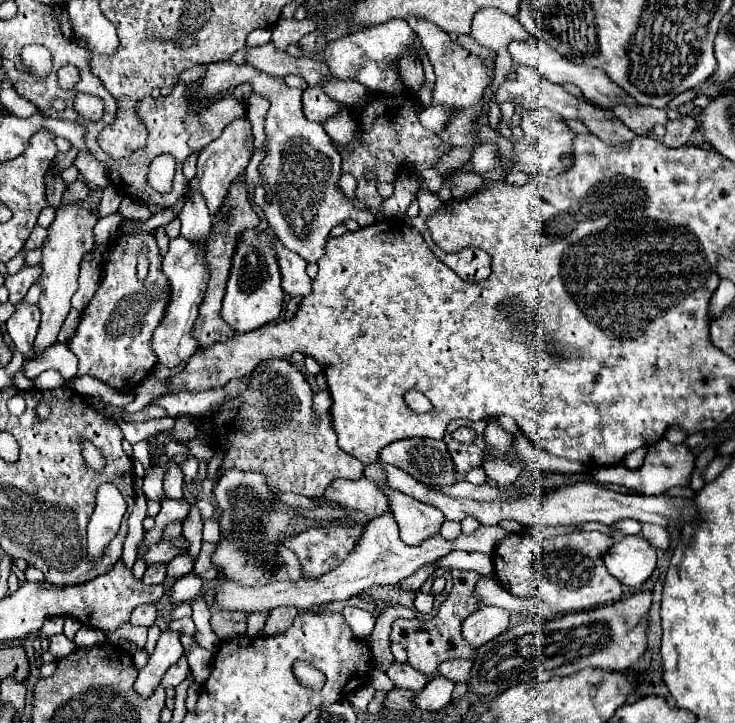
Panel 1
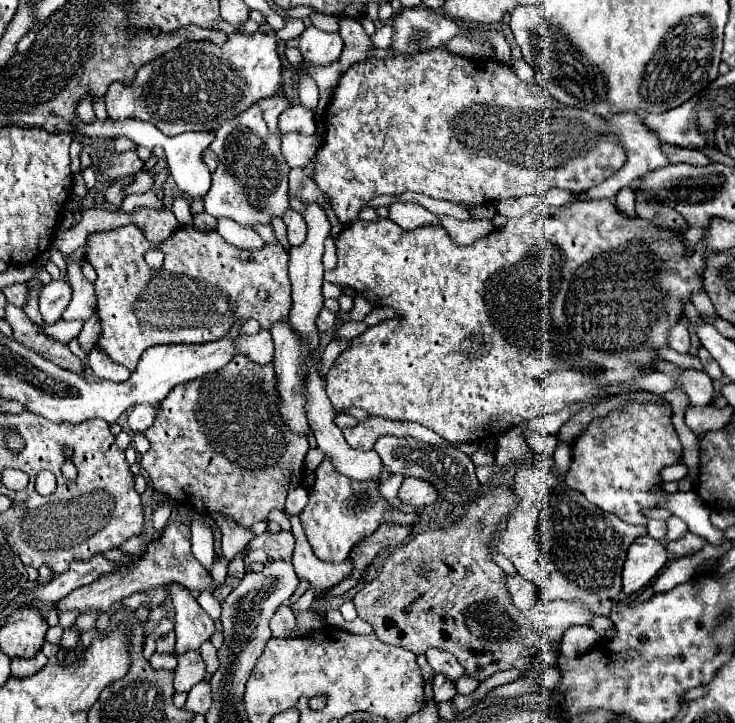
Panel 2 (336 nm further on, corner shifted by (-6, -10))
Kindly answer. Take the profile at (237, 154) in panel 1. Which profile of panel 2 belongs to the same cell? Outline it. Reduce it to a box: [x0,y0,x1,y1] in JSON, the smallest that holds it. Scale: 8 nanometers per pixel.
[260,94,290,132]

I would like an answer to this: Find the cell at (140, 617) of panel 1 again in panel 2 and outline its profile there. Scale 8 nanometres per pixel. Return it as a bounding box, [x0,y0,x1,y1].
[158,632,176,654]

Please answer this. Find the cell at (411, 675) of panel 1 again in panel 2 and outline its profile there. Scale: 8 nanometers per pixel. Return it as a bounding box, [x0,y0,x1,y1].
[434,674,456,702]

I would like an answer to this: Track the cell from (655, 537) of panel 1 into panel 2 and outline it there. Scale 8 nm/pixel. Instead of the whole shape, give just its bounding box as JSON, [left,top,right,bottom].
[666,532,706,558]

